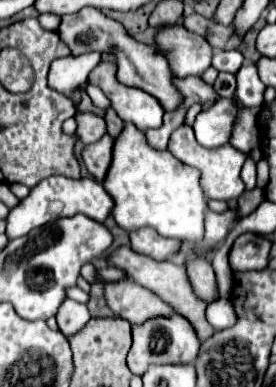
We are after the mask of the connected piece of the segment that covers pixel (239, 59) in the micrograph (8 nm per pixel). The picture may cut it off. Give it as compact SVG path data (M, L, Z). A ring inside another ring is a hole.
M218 50L214 54L212 66L216 70L220 70L220 72L232 72L232 74L236 74L240 70L242 62L244 62L242 52L224 52L224 50Z

